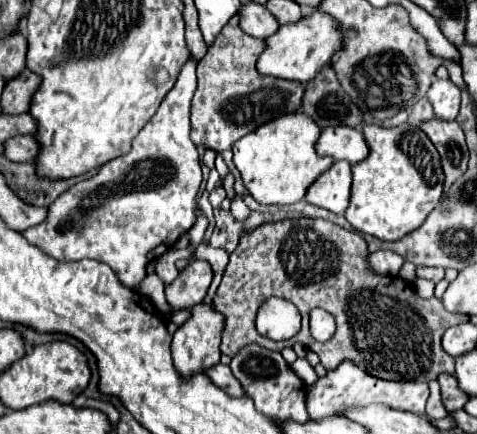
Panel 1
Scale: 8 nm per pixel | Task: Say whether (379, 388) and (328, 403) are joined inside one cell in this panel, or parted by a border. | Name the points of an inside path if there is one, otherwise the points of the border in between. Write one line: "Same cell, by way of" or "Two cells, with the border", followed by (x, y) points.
Same cell, by way of (353, 398)

